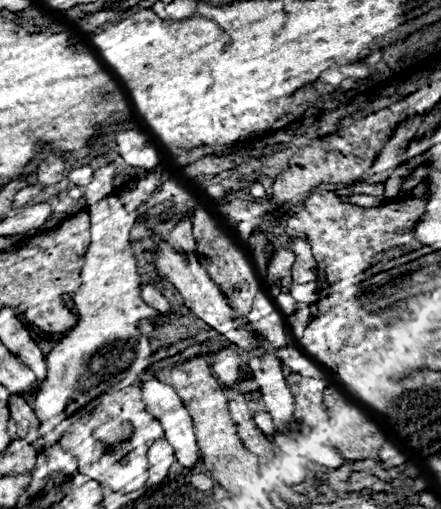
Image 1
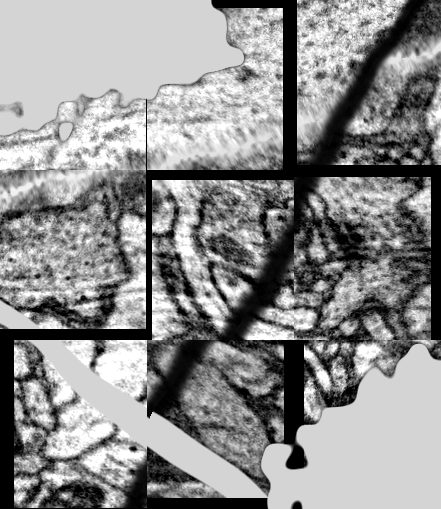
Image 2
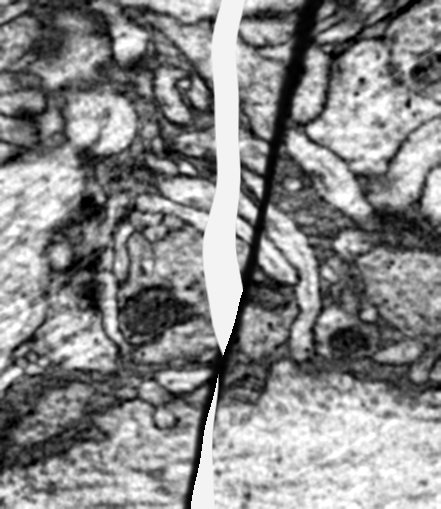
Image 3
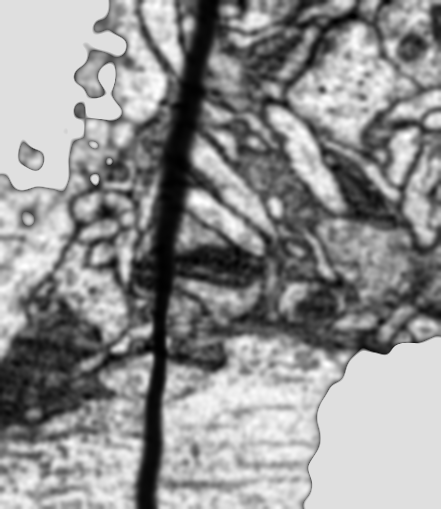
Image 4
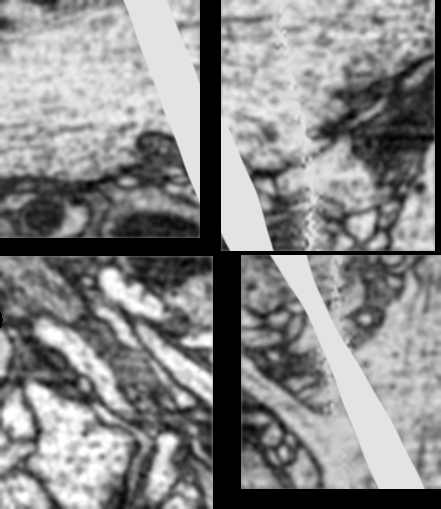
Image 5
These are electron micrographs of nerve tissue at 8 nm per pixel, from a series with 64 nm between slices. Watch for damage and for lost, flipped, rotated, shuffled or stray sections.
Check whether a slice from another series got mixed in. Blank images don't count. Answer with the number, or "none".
none

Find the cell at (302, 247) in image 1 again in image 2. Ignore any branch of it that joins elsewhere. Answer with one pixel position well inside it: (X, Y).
(317, 250)

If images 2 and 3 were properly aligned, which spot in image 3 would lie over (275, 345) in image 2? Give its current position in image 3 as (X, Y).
(182, 166)

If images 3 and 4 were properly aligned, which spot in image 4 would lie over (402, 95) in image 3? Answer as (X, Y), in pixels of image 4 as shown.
(382, 76)

